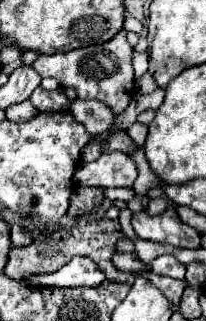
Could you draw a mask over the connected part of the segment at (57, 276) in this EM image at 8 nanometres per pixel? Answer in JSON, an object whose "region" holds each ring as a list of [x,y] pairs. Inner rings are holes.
{"region":[[[73,257],[63,269],[47,275],[25,277],[29,285],[37,287],[87,287],[105,281],[105,273],[89,257]]]}

